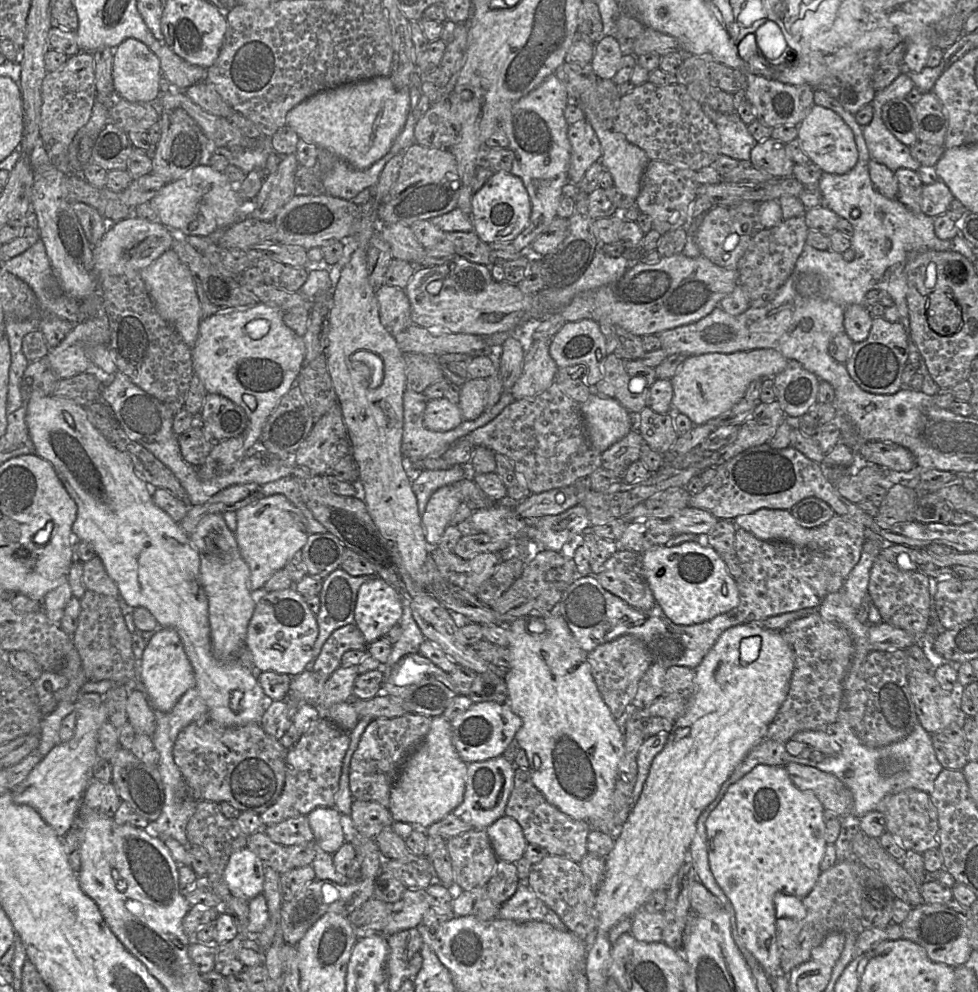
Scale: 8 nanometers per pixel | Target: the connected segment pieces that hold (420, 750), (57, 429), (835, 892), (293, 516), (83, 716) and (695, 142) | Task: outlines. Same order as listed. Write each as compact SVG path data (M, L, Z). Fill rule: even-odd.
M432 717L424 741L406 759L391 788L388 810L393 820L427 828L452 813L464 798L467 766L453 745L450 721Z
M46 396L46 397L39 397L39 398L32 398L30 399L26 404L25 404L25 408L26 408L26 424L27 424L27 428L28 428L28 432L29 432L29 436L35 446L35 451L36 451L36 455L38 455L39 457L41 457L42 459L48 461L53 468L55 469L55 472L58 476L58 478L60 479L60 481L62 482L63 486L65 487L65 489L67 490L68 494L70 495L70 497L75 501L77 508L78 508L78 512L77 512L77 518L72 526L72 534L73 537L75 539L75 541L77 542L87 542L93 545L94 550L96 552L96 556L99 557L108 573L108 575L111 577L111 579L115 582L115 584L117 585L118 589L119 589L119 594L120 596L124 599L124 601L132 608L145 608L148 611L151 612L151 614L153 614L153 616L156 618L159 627L170 627L173 628L174 630L177 631L184 650L186 652L186 655L192 665L193 671L194 671L194 675L195 675L195 688L199 694L199 696L201 697L201 699L205 702L205 704L208 707L209 710L209 718L211 721L216 722L219 725L222 726L227 726L227 727L231 727L231 726L242 726L242 725L246 725L248 723L251 722L255 722L255 723L259 723L267 706L268 706L268 700L269 699L263 689L261 688L260 684L258 683L256 674L253 674L249 669L247 669L246 667L242 666L241 663L238 660L219 660L217 659L212 651L212 647L211 647L211 638L210 638L210 625L209 625L209 612L208 612L208 599L206 596L206 593L204 591L204 588L202 586L201 583L201 576L200 576L200 558L199 558L199 554L197 552L197 550L195 549L195 547L193 546L190 537L188 534L186 534L181 527L179 526L178 523L175 523L173 521L173 519L166 513L164 512L161 508L159 508L153 501L152 498L152 491L153 489L158 489L158 488L151 488L142 478L141 476L135 471L135 468L131 462L131 460L122 452L120 452L115 446L113 446L94 426L93 424L89 421L88 416L87 416L87 411L86 408L82 407L81 405L77 404L76 402L69 400L69 399L59 399L59 398L55 398L52 396Z
M853 857L837 863L822 872L812 891L801 900L805 916L792 920L780 916L776 921L777 943L780 951L780 967L784 974L808 961L813 948L820 945L833 932L860 933L862 915L862 889L859 883L859 864Z
M284 495L262 496L256 503L237 511L236 542L250 569L250 589L261 590L266 581L296 555L300 554L310 533L307 520Z
M104 700L97 707L75 711L78 718L72 738L57 744L13 790L13 801L34 808L60 838L71 829L74 823L76 824L85 791L94 780L94 769L98 761L96 750L98 732L102 724L108 721Z
M647 81L620 99L612 129L641 148L650 160L683 164L697 171L710 166L720 155L720 136L702 106L681 84L656 85Z

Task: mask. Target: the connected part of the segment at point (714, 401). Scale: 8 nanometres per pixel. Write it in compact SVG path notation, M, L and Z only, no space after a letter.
M773 349L690 356L670 379L673 387L672 413L687 415L694 425L708 423L742 400L751 382L776 376L786 368L788 361Z

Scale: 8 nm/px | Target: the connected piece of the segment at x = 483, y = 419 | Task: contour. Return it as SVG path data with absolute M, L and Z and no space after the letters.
M406 389L403 396L403 437L402 437L402 453L406 459L406 464L409 470L413 469L414 464L424 458L441 457L448 448L454 444L458 439L475 431L476 429L486 425L497 417L505 407L513 403L515 400L510 391L502 393L498 402L490 409L485 411L475 420L464 420L456 428L445 431L437 432L429 430L424 425L424 411L427 404L427 399L422 393L417 393L412 390Z

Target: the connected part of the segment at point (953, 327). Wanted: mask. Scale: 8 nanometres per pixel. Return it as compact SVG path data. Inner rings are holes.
M943 293L932 299L929 310L929 325L942 336L949 336L959 331L962 326L960 306L951 293Z

